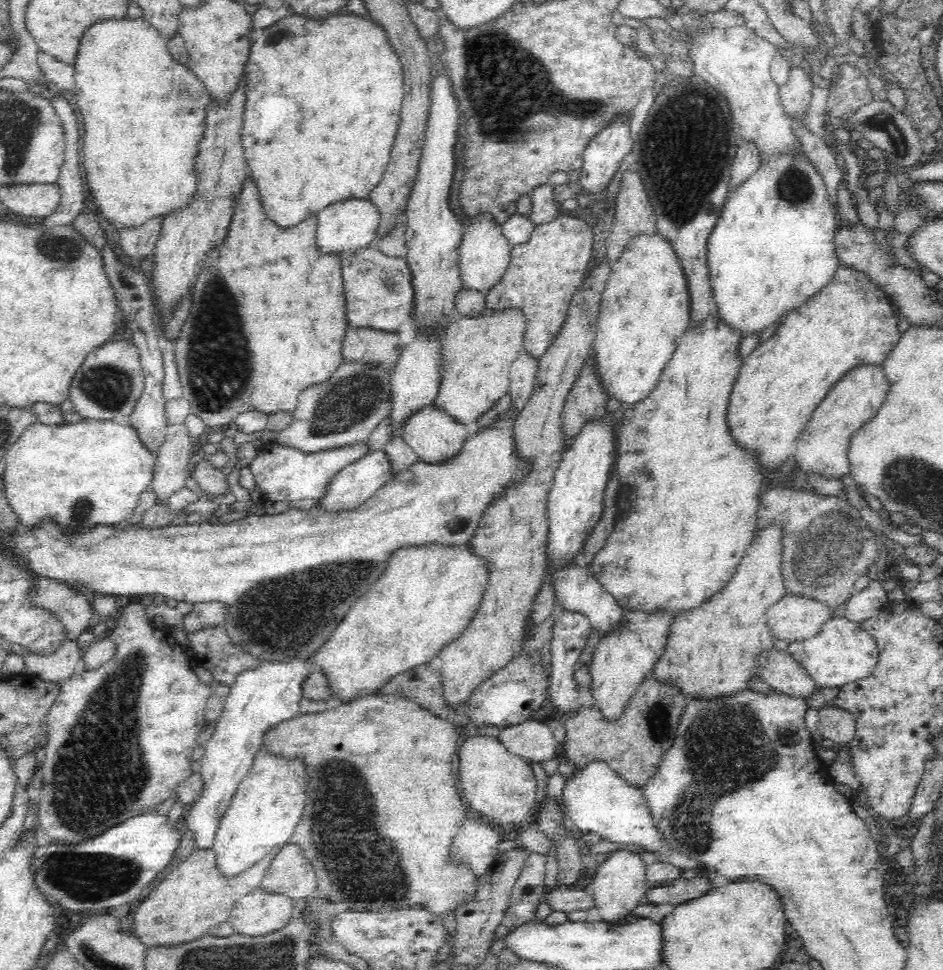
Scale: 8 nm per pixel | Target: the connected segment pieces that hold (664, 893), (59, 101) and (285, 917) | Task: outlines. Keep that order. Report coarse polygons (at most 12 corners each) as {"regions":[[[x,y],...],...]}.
{"regions":[[[708,876],[682,877],[649,887],[650,904],[681,905],[706,894]],[[51,105],[64,127],[64,162],[55,185],[60,204],[42,226],[68,226],[83,212],[80,132],[74,105]],[[259,887],[234,903],[228,921],[242,936],[290,922],[295,904]]]}

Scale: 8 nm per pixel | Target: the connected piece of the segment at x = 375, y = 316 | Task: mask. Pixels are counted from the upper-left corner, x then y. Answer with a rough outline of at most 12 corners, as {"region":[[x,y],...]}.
{"region":[[372,246],[341,256],[350,327],[398,333],[413,271]]}

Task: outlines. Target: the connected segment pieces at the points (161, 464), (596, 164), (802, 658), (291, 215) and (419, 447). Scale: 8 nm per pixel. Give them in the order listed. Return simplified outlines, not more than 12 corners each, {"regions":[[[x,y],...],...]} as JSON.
{"regions":[[[166,425],[150,489],[161,501],[186,486],[193,443]],[[617,114],[583,152],[579,188],[601,193],[632,152],[630,118]],[[837,614],[818,634],[792,641],[816,687],[863,680],[876,641]],[[291,10],[246,62],[241,145],[278,226],[369,199],[402,61]],[[436,405],[398,433],[422,462],[458,452],[471,428]]]}

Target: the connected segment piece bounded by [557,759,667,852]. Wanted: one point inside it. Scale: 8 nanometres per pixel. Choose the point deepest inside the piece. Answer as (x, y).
(596, 799)

